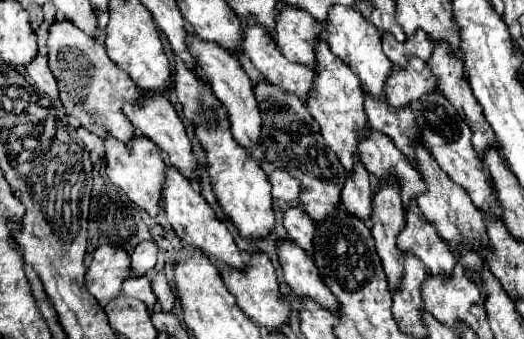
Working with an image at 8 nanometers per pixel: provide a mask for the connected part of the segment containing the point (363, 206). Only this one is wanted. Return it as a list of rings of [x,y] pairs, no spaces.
[[[360,160],[354,164],[354,174],[346,178],[346,184],[342,188],[342,206],[364,222],[372,216],[370,174],[364,170],[364,164]]]

